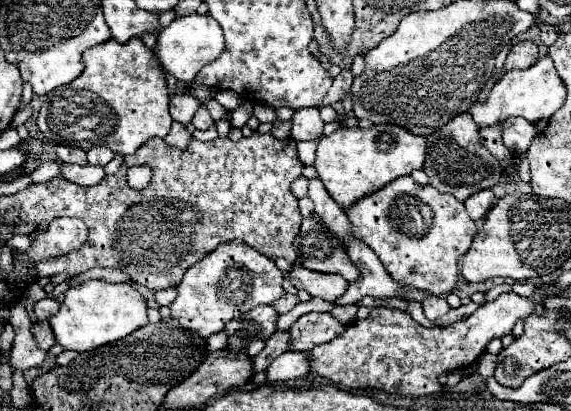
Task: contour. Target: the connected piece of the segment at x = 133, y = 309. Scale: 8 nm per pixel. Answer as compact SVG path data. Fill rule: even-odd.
M101 279L85 281L65 293L65 301L55 317L49 319L57 343L71 351L91 351L113 343L147 325L147 299L129 283L109 283Z

